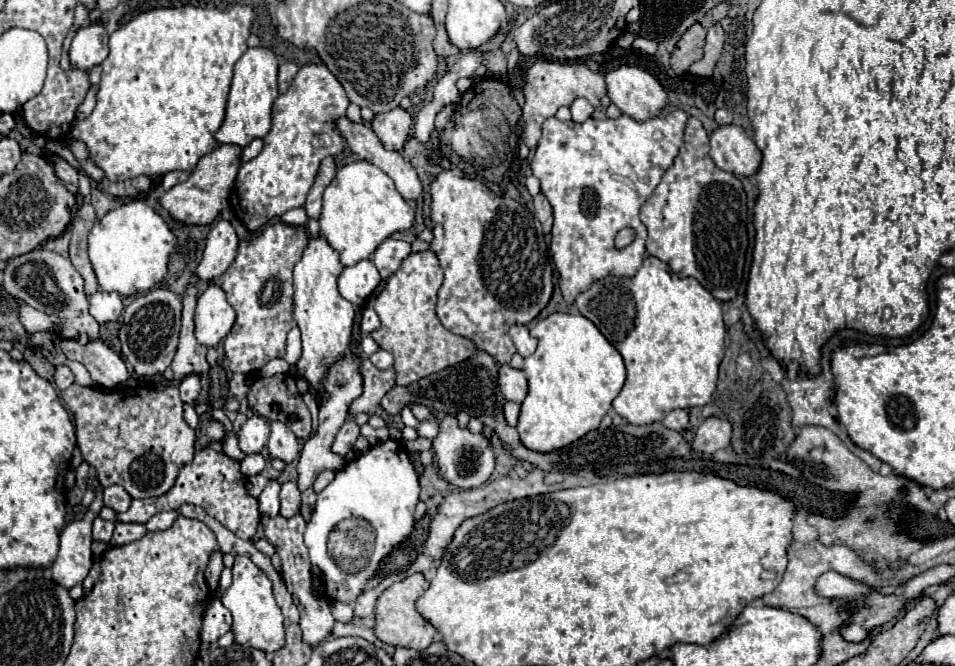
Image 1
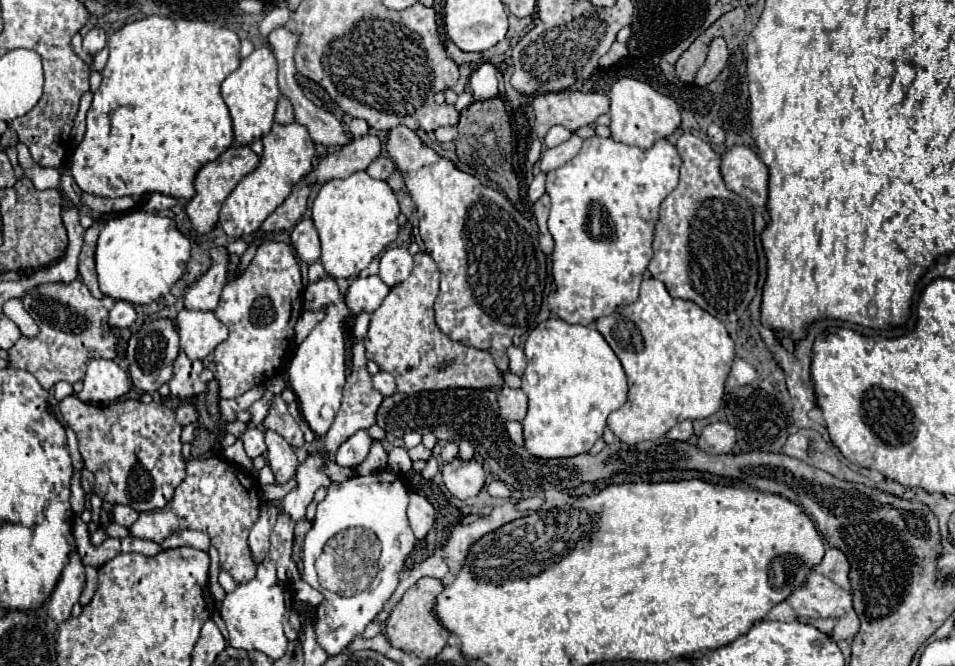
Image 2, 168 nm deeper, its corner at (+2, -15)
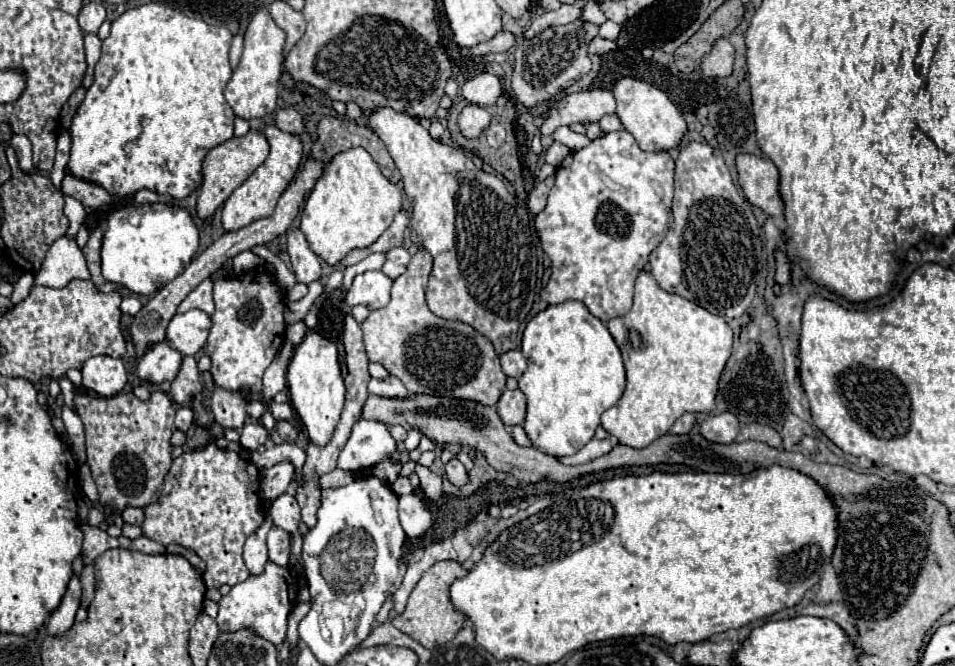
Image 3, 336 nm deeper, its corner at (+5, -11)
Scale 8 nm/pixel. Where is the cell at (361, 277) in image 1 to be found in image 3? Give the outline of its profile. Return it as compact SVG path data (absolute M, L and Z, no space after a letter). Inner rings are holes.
M367 271L353 279L347 291L345 305L365 305L367 309L381 309L389 303L389 291L393 281L381 271Z

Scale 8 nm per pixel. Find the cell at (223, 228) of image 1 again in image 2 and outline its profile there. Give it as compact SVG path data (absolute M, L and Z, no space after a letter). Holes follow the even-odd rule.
M222 247L212 249L212 267L184 293L184 307L194 311L214 311L228 277L228 253Z

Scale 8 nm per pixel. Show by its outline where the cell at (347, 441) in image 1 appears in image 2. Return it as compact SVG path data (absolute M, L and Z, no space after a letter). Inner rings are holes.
M358 431L354 433L346 443L340 445L340 449L336 451L334 455L334 461L340 465L340 467L358 467L366 457L368 457L368 451L370 447L374 445L376 441L368 435L368 431Z

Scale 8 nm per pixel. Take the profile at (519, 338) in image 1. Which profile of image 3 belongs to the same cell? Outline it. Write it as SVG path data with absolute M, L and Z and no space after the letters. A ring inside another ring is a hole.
M519 349L507 351L501 355L501 367L507 377L519 377L527 369L527 359Z

